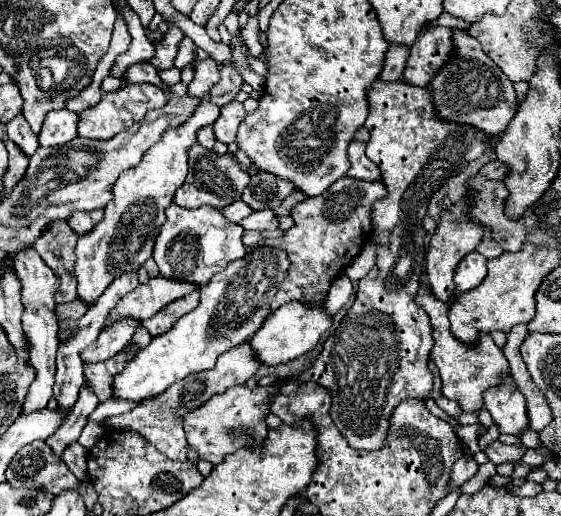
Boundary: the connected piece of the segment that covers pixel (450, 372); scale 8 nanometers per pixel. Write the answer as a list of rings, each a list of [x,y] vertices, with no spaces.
[[[420,284],[418,296],[416,296],[416,304],[426,310],[426,314],[430,316],[432,328],[434,328],[434,334],[432,334],[432,336],[434,336],[434,346],[432,346],[432,350],[430,350],[430,360],[436,364],[436,368],[438,368],[438,372],[440,372],[440,378],[442,378],[442,394],[444,394],[446,398],[458,402],[458,404],[464,408],[464,412],[476,412],[476,410],[480,410],[480,408],[484,406],[484,402],[482,402],[482,392],[488,390],[488,388],[492,388],[492,386],[496,386],[496,384],[500,382],[500,376],[502,376],[504,372],[508,372],[510,368],[508,368],[508,362],[506,362],[502,350],[494,344],[494,340],[492,340],[488,334],[478,336],[478,344],[474,344],[474,348],[466,348],[466,344],[458,344],[458,340],[454,340],[454,334],[450,332],[450,322],[448,322],[446,312],[448,312],[448,306],[454,304],[456,294],[460,294],[460,292],[454,292],[454,296],[452,296],[448,302],[440,302],[436,296],[432,296],[432,290],[430,290],[426,284]]]

